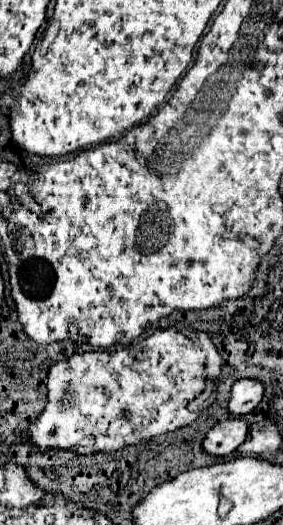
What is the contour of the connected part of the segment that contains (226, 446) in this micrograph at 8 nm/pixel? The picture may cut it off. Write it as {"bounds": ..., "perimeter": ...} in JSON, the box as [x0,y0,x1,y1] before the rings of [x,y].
{"bounds":[202,419,248,457],"perimeter":[[[228,419],[228,421],[214,425],[206,433],[202,447],[206,453],[210,453],[214,457],[226,457],[244,443],[246,435],[248,435],[246,419]]]}

